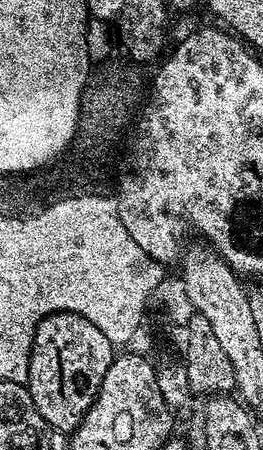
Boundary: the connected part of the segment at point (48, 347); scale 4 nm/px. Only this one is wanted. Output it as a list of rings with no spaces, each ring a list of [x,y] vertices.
[[[53,313],[44,317],[35,331],[27,382],[35,411],[47,419],[52,429],[72,434],[95,403],[103,375],[107,375],[107,367],[111,367],[114,356],[115,347],[107,335],[86,317],[74,313]]]

